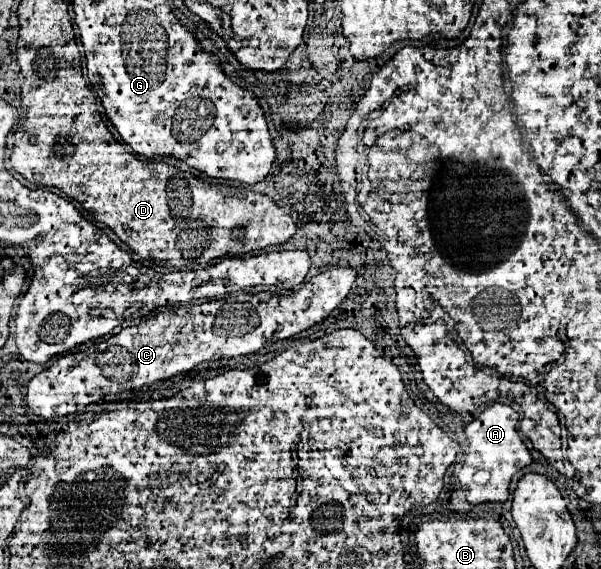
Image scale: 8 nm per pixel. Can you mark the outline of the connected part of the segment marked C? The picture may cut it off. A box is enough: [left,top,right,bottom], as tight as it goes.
[25,267,357,419]

